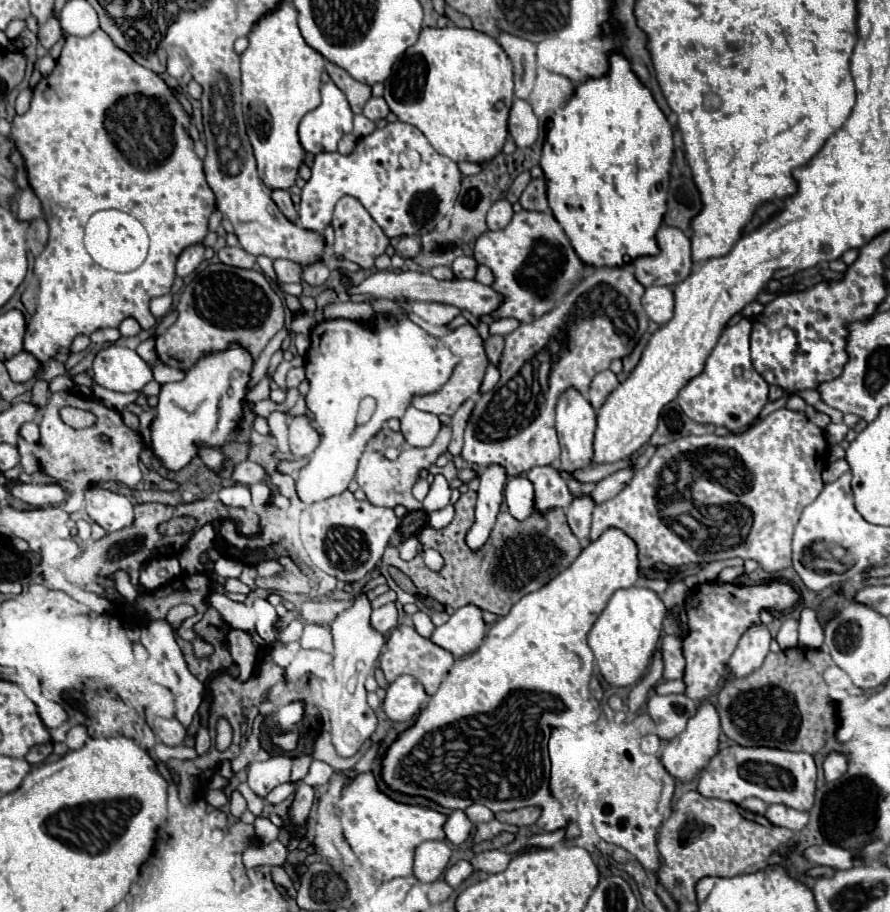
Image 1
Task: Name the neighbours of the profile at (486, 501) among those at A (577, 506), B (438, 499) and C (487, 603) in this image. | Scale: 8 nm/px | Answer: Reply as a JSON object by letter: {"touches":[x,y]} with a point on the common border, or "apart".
{"A":"apart","B":"apart","C":{"touches":[473,523]}}

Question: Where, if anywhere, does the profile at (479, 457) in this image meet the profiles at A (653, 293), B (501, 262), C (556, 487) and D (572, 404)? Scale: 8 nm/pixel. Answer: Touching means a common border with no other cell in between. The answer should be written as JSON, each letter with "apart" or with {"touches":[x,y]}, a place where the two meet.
{"A":{"touches":[643,306]},"B":{"touches":[547,312]},"C":{"touches":[541,466]},"D":{"touches":[554,417]}}

